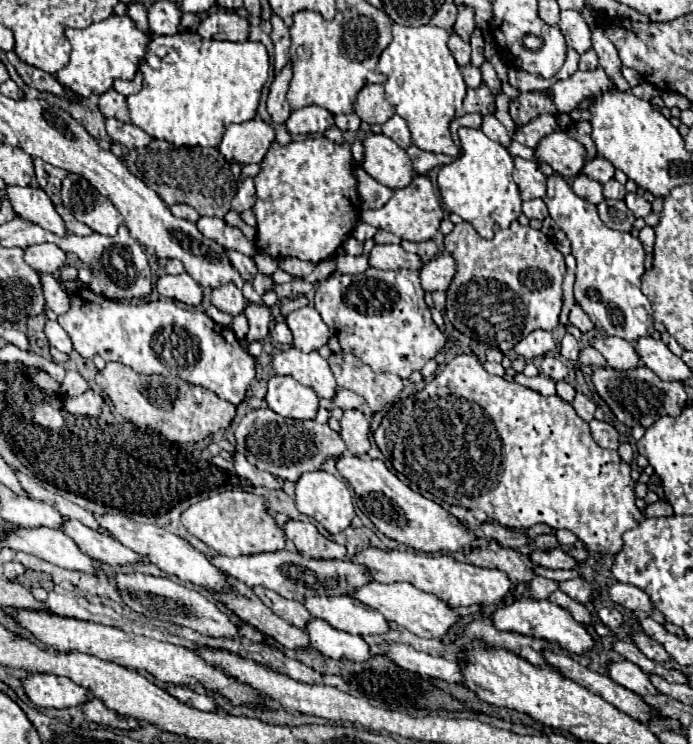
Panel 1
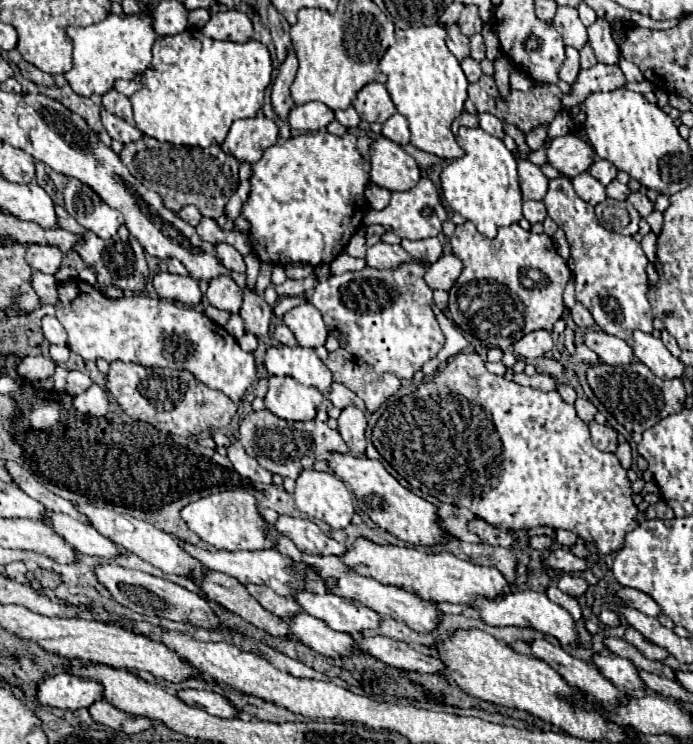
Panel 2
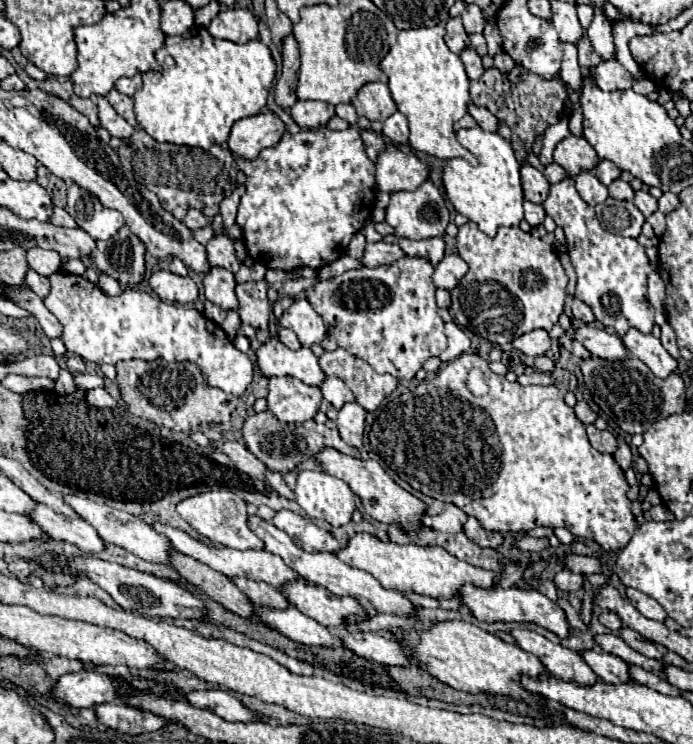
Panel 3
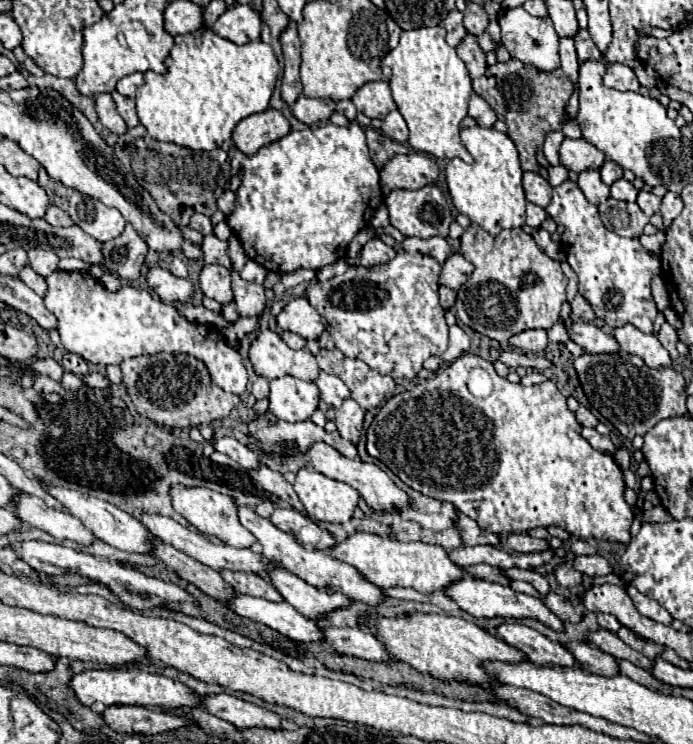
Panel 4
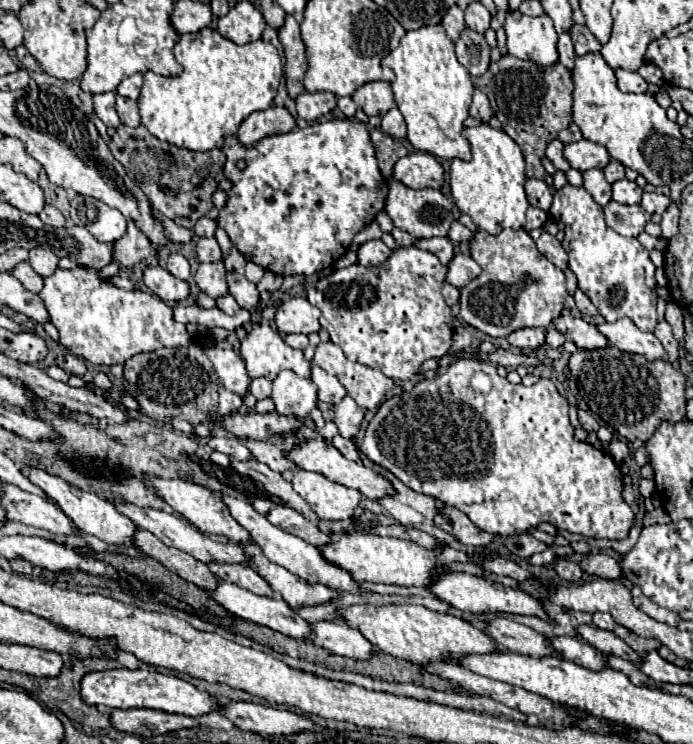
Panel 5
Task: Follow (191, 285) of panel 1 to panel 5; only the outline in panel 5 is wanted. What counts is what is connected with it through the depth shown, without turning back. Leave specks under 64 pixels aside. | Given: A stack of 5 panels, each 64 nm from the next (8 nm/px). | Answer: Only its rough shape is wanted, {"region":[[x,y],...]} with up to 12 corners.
{"region":[[160,266],[144,270],[144,284],[164,302],[188,296],[188,282]]}

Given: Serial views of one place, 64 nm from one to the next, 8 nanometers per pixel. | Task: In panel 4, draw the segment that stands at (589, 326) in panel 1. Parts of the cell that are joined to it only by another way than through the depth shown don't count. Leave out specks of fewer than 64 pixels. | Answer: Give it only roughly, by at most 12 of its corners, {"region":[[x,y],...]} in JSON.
{"region":[[582,294],[572,300],[572,314],[590,322],[596,318]]}

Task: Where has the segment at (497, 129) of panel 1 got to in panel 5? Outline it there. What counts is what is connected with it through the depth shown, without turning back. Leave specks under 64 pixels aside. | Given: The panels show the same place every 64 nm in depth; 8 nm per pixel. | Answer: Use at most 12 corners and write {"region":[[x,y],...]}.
{"region":[[474,90],[470,116],[488,122],[492,116],[488,96]]}

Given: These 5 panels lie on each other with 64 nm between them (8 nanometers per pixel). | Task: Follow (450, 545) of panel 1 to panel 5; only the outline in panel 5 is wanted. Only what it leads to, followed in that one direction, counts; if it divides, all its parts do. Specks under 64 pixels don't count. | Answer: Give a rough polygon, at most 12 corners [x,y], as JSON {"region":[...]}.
{"region":[[324,440],[286,452],[292,464],[366,498],[392,490],[382,476],[346,460]]}

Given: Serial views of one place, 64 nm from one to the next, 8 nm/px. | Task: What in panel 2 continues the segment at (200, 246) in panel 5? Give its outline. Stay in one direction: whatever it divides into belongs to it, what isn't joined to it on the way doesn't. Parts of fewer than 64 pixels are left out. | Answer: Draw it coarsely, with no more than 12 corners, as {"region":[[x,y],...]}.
{"region":[[214,244],[218,262],[226,270],[246,272],[246,264],[234,246]]}

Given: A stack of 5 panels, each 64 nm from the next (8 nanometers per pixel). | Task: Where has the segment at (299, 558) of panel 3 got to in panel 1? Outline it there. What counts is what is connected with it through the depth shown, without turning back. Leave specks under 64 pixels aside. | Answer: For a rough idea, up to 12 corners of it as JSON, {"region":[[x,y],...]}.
{"region":[[372,582],[350,596],[420,638],[458,616],[412,584]]}

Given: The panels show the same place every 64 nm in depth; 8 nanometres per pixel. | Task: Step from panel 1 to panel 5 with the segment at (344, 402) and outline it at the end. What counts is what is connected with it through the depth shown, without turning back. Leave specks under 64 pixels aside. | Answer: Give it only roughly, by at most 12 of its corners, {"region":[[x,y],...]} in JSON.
{"region":[[312,366],[318,400],[338,404],[346,390],[336,376]]}

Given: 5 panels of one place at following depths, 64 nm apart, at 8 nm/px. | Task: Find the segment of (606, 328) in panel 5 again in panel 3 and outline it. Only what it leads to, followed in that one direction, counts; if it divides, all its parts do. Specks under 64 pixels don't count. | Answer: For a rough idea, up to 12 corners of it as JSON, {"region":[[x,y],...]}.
{"region":[[630,328],[620,340],[656,376],[676,360],[652,334]]}

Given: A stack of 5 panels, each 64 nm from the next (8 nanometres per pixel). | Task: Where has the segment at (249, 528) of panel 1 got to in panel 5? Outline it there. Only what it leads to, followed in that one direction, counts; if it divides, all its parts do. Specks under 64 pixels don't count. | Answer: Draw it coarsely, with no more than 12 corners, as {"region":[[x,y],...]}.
{"region":[[144,474],[144,484],[204,534],[250,534],[208,488]]}

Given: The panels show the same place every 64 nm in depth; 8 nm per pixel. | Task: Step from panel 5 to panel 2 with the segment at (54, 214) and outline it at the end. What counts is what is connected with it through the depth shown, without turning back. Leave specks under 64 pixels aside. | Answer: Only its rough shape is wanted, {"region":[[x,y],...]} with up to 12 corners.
{"region":[[56,206],[58,226],[86,232],[62,206]]}

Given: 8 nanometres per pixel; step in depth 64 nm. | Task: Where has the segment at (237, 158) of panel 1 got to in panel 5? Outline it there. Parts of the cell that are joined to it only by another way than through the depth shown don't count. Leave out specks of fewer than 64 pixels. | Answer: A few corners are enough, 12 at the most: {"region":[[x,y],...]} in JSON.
{"region":[[284,106],[252,112],[238,130],[242,144],[296,128]]}

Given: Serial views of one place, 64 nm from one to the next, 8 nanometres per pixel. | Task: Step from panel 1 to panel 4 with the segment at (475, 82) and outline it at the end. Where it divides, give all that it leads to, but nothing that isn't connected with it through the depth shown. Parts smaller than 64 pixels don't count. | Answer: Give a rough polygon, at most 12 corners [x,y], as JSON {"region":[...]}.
{"region":[[466,34],[456,50],[472,80],[486,72],[486,52],[474,34]]}

